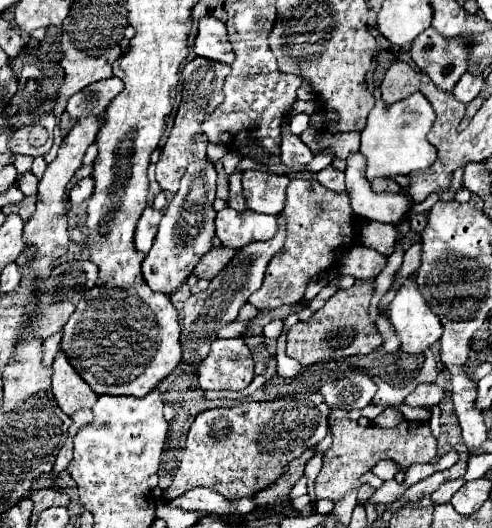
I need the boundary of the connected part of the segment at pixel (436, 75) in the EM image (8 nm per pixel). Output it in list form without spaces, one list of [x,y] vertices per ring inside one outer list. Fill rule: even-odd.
[[[426,29],[418,41],[412,41],[410,57],[422,73],[426,73],[442,91],[452,91],[456,81],[466,73],[466,57],[470,47],[462,37],[442,37],[434,29]]]

